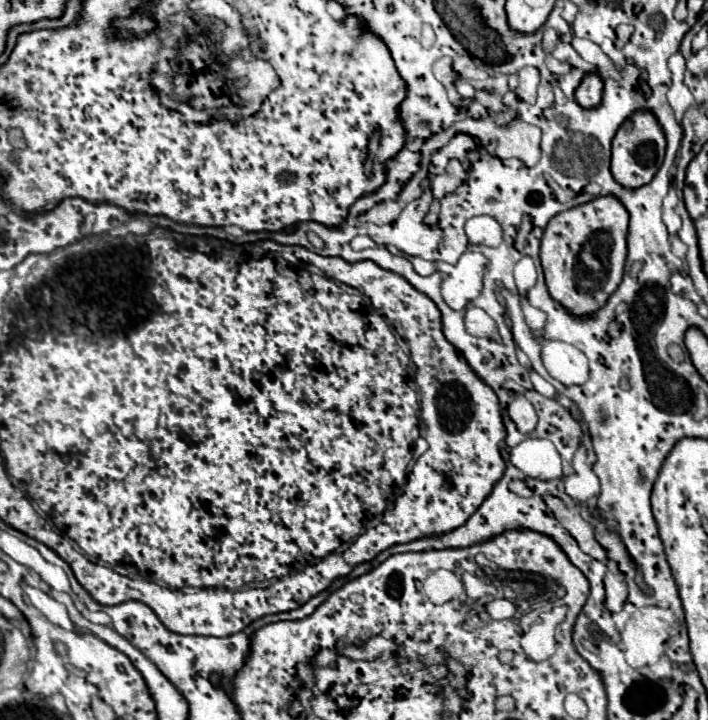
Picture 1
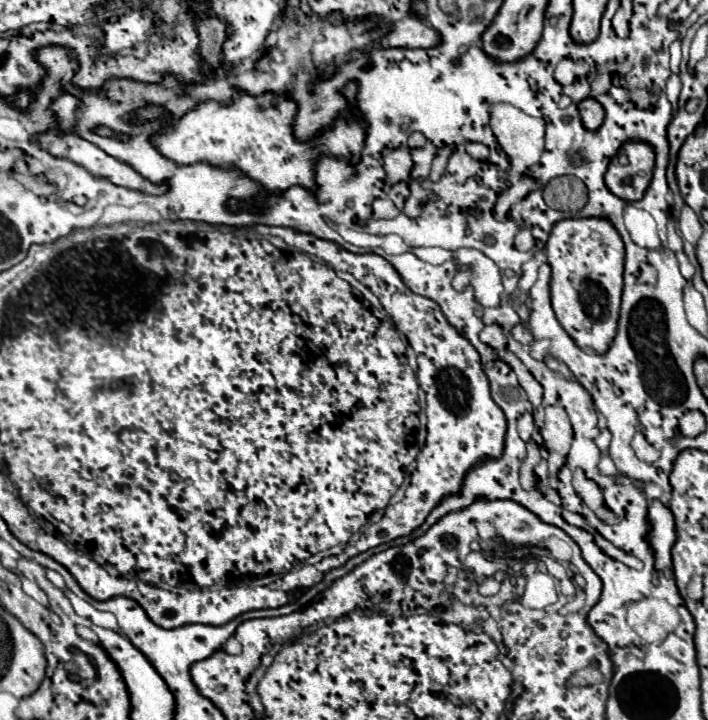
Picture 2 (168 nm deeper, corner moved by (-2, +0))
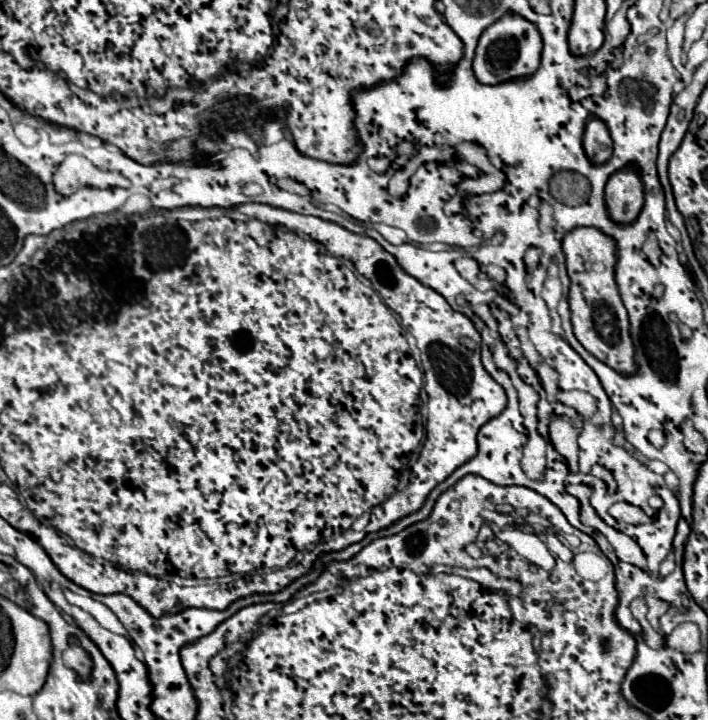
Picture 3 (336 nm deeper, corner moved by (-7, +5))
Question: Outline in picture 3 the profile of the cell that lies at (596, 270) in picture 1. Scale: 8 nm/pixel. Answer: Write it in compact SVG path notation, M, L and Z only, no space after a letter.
M579 226L563 238L563 254L571 280L569 310L575 338L583 344L587 352L609 364L613 370L623 374L633 372L635 360L633 342L629 336L629 320L615 282L617 242L593 226Z

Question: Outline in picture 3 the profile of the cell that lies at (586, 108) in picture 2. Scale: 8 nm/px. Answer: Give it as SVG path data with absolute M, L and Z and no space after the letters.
M595 116L589 118L589 122L585 126L583 146L585 146L589 160L593 160L595 164L605 162L613 154L613 140L611 140L607 124L603 120L599 120Z

